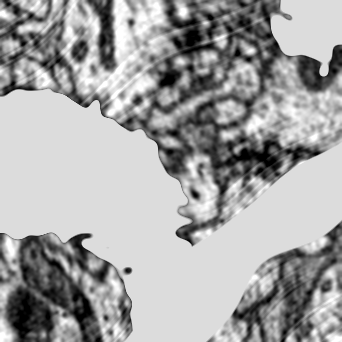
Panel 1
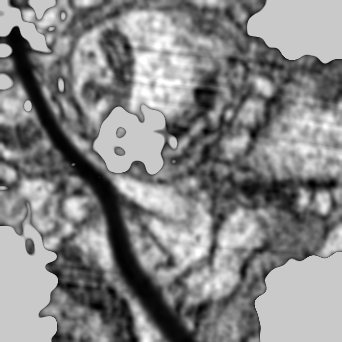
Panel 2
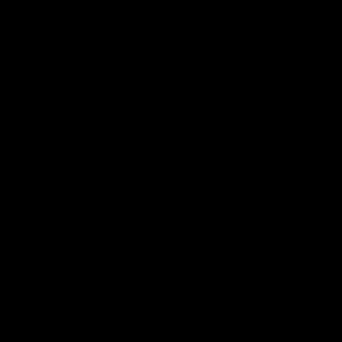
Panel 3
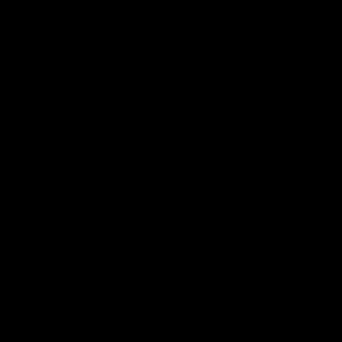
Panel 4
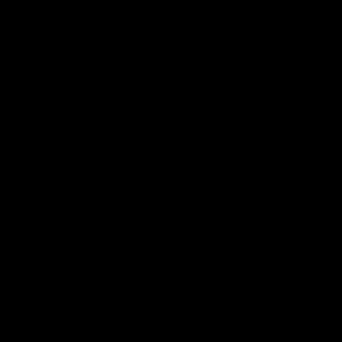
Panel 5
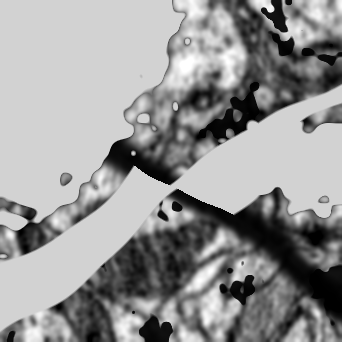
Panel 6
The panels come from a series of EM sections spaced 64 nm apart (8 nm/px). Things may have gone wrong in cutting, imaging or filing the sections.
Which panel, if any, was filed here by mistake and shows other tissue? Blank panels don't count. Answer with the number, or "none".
none

